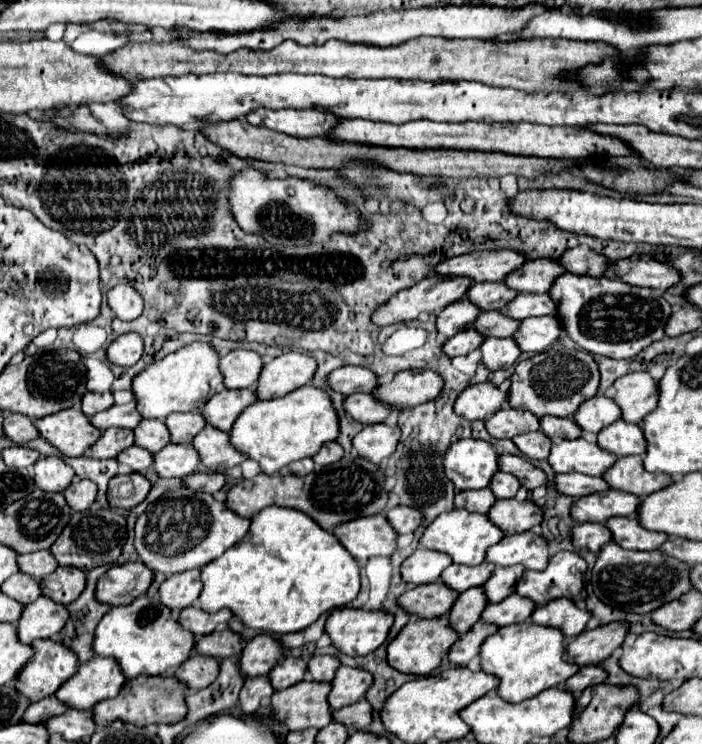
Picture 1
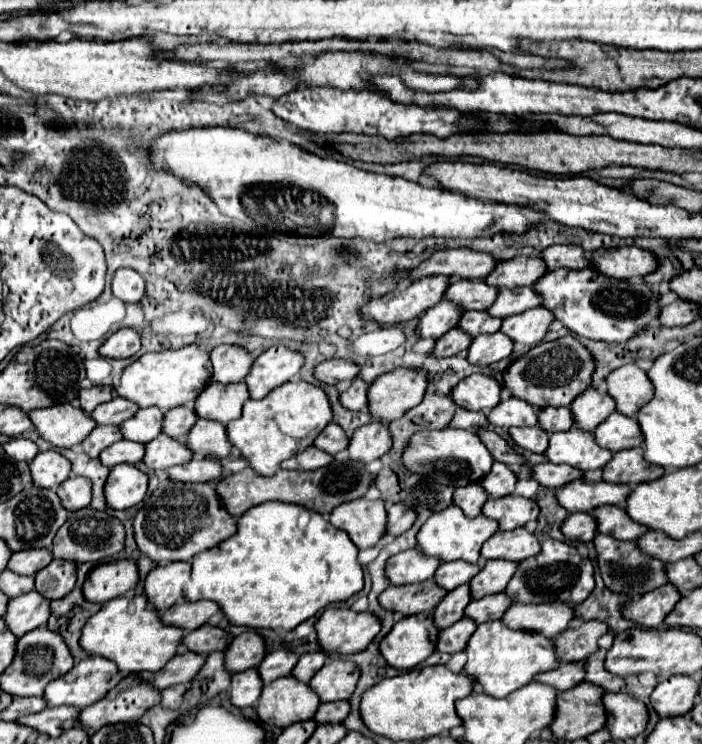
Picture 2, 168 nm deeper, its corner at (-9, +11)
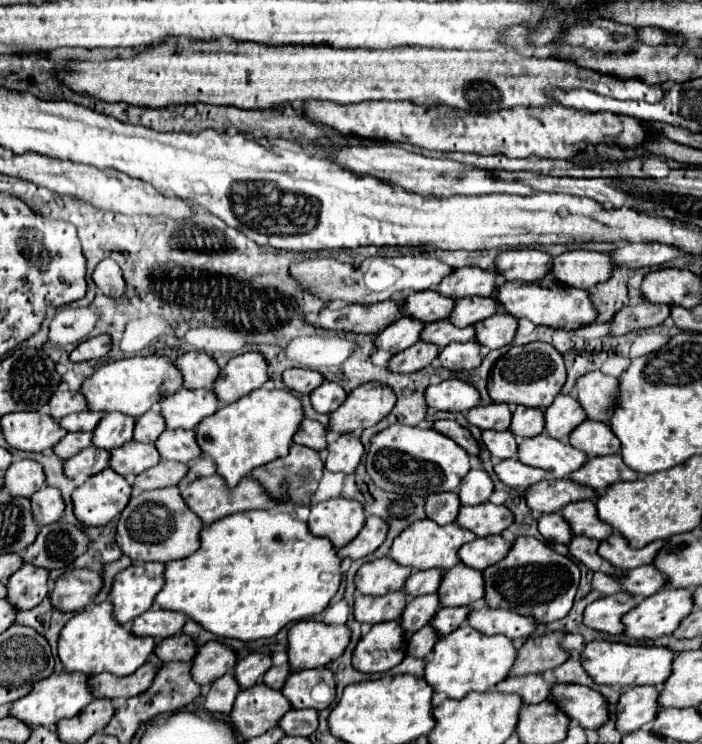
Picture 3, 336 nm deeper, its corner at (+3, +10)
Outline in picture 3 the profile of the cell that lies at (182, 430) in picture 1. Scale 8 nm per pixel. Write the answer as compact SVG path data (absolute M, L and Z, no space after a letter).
M150 410L148 414L136 418L134 440L138 442L156 442L156 438L166 430L164 418L158 410Z

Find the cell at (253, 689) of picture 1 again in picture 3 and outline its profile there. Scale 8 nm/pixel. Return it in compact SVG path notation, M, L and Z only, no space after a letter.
M224 674L212 682L212 688L206 694L206 700L202 706L212 714L228 714L232 710L232 704L238 692L240 692L240 686L232 678L232 674Z

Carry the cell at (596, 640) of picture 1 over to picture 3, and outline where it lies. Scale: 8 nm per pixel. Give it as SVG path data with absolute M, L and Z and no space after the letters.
M562 632L544 634L540 638L528 638L516 654L516 662L512 666L512 674L508 676L524 676L524 674L542 674L546 670L554 670L568 660L568 652L560 648Z

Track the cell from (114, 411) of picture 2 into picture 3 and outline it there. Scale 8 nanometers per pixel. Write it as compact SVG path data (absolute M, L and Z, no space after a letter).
M76 412L70 416L64 416L58 424L66 430L66 432L90 432L96 428L96 424L100 422L102 414L94 414L94 412Z

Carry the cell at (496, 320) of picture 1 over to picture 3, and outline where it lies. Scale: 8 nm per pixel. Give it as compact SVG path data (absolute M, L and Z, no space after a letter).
M448 320L430 322L430 324L424 326L424 330L420 334L420 340L436 344L438 348L448 346L450 342L468 342L468 340L474 340L474 326L456 328Z

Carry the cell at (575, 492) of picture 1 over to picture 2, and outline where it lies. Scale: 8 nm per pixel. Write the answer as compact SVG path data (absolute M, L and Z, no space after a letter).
M540 463L534 467L534 479L552 489L562 489L566 483L582 479L584 471L570 467L570 465L556 465L556 463Z

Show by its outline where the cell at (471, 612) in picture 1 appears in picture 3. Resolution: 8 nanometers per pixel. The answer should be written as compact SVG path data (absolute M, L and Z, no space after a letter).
M436 594L418 596L418 598L410 600L408 606L404 608L404 614L400 618L400 626L404 626L404 632L410 636L416 630L420 630L422 626L426 626L438 610L440 610L440 602L438 602Z

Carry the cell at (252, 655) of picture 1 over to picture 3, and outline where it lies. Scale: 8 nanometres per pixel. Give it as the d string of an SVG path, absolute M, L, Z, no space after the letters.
M212 640L198 648L198 652L192 660L190 674L192 674L194 682L204 686L204 684L210 684L216 678L232 672L234 664L236 664L236 654L230 648L222 646L220 642Z

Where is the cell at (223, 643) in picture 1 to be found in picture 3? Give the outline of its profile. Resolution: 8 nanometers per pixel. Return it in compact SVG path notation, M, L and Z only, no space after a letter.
M176 634L170 638L164 638L156 644L154 654L162 664L168 662L190 662L196 656L196 644L190 636L186 634Z

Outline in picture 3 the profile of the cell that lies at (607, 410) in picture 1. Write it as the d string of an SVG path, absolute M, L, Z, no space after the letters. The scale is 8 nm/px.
M556 396L554 402L544 410L544 432L550 438L566 440L572 428L584 422L584 410L572 396Z

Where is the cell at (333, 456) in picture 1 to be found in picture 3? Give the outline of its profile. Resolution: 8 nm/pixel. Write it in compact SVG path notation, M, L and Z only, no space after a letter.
M304 418L304 422L300 424L300 430L296 430L296 434L292 436L292 442L314 450L322 450L326 448L326 428L318 420Z

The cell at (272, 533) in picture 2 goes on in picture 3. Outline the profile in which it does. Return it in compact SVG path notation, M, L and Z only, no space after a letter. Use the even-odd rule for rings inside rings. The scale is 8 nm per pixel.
M248 510L248 512L240 512L240 514L232 514L232 516L226 516L226 518L220 518L216 522L212 522L210 526L202 528L200 532L200 548L182 558L182 560L172 560L172 562L166 562L166 568L164 568L164 590L160 590L160 594L156 596L156 604L164 610L176 610L176 612L182 612L186 614L186 618L194 620L196 624L200 624L206 632L212 632L220 638L236 638L236 640L242 640L242 642L250 642L250 640L258 640L258 638L268 638L268 636L274 636L280 628L284 628L286 624L290 622L298 622L298 620L308 620L308 618L314 618L318 616L330 602L330 598L336 594L338 586L340 586L340 558L332 546L332 542L328 542L328 538L318 538L318 536L312 536L306 522L298 520L294 514L272 514L272 512L266 512L266 510ZM324 574L332 574L332 580L322 580Z

